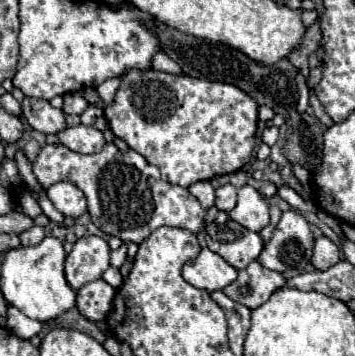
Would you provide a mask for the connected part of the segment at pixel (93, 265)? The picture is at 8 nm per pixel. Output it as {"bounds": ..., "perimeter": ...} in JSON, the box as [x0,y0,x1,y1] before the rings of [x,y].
{"bounds":[65,235,109,291],"perimeter":[[[91,235],[91,237],[81,237],[81,239],[75,241],[73,251],[71,251],[71,253],[67,255],[67,259],[65,259],[65,279],[67,279],[69,287],[71,287],[73,291],[77,291],[77,289],[81,289],[85,283],[101,279],[101,273],[103,273],[107,267],[109,267],[109,245],[107,245],[107,241],[103,241],[101,237],[95,237],[95,235]]]}

